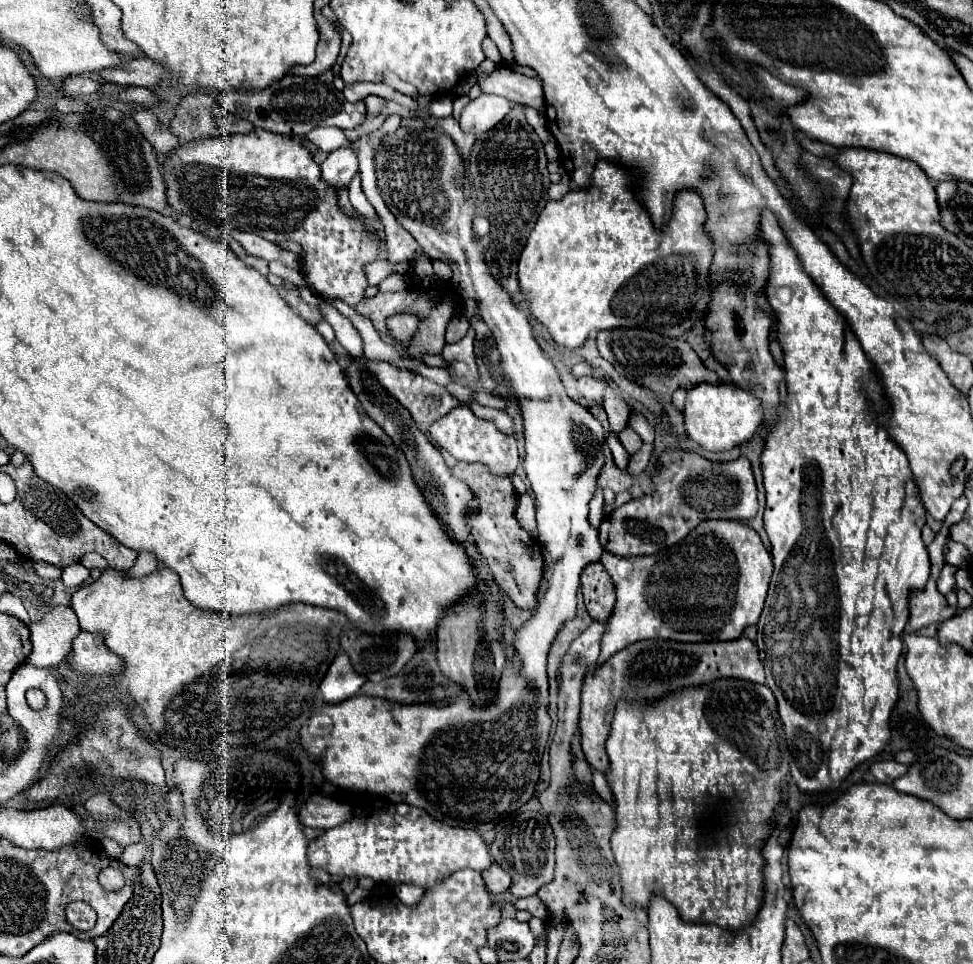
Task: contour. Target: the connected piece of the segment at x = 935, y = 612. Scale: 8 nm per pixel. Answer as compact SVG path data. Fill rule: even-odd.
M929 580L923 590L909 592L909 626L913 630L925 628L929 624L945 622L955 614L957 610L947 606L945 596L939 594L935 586L935 580Z

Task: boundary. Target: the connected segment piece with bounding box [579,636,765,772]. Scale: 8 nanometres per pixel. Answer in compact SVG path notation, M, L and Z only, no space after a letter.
M741 636L733 642L711 642L711 644L683 644L673 640L639 640L633 644L633 656L611 656L605 664L589 664L583 676L581 690L581 748L587 762L605 772L607 754L605 740L609 736L613 708L619 696L629 692L629 700L655 700L665 692L697 686L719 676L733 676L743 680L753 680L757 684L765 682L763 664L759 660L755 644Z

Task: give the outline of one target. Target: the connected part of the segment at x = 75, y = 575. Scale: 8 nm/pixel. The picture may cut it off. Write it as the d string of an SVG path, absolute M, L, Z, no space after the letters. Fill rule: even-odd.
M71 564L69 568L63 570L61 580L63 580L63 584L69 586L69 588L79 588L79 586L85 584L85 580L87 580L89 576L91 576L91 574L89 574L89 570L87 570L83 564Z

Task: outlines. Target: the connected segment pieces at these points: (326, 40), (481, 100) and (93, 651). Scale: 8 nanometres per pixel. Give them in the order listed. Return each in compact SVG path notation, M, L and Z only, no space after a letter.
M315 12L315 20L319 22L319 28L321 28L321 38L319 38L319 44L317 44L317 58L315 58L313 64L309 64L305 68L293 68L293 74L319 76L327 70L331 70L331 66L337 60L339 46L341 46L341 36L333 30L331 22L321 16L321 12Z
M481 94L479 98L471 100L461 114L461 130L465 134L485 134L495 128L507 114L511 112L511 102L501 96Z
M79 632L75 638L71 666L81 674L115 674L121 670L121 662L101 644L101 636L89 636L87 632Z

